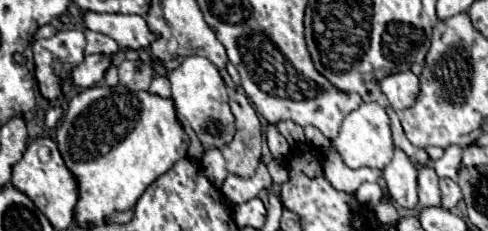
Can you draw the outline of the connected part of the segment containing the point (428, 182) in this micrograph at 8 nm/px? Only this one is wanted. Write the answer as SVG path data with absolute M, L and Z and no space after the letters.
M430 166L418 168L418 186L420 186L420 206L442 206L438 176Z

